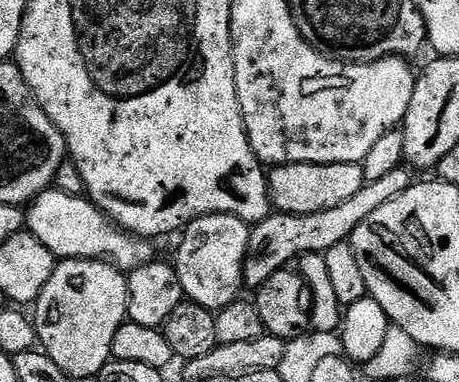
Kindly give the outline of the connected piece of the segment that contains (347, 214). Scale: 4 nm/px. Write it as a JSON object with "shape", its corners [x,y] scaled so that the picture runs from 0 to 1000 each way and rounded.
{"shape":[[[874,437],[839,455],[839,466],[828,466],[824,476],[793,479],[791,492],[778,497],[778,508],[769,508],[769,518],[743,529],[743,539],[725,539],[725,550],[654,565],[630,565],[623,555],[601,552],[566,576],[549,594],[542,654],[534,665],[532,746],[540,757],[547,751],[547,759],[560,759],[577,738],[586,738],[586,728],[595,728],[603,707],[627,699],[645,675],[693,660],[710,665],[725,644],[758,636],[769,602],[778,602],[778,592],[786,592],[786,581],[795,581],[804,560],[830,550],[839,529],[856,529],[856,518],[882,508],[882,497],[895,492],[900,463],[893,455],[898,458],[885,437]]]}

